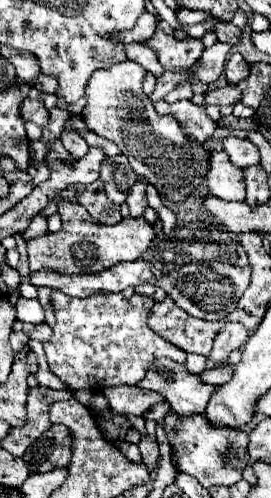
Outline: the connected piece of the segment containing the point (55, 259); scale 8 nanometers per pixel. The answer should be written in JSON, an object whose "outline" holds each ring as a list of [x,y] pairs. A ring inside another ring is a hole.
{"outline":[[[59,200],[57,210],[61,214],[63,228],[59,232],[47,232],[47,234],[27,242],[31,272],[39,272],[39,270],[47,268],[47,270],[53,270],[59,274],[69,274],[69,276],[95,274],[95,272],[111,268],[119,262],[137,260],[149,248],[149,244],[155,236],[153,224],[149,224],[145,218],[127,216],[115,228],[111,228],[111,226],[105,226],[105,224],[99,224],[97,220],[93,220],[79,202]]]}

